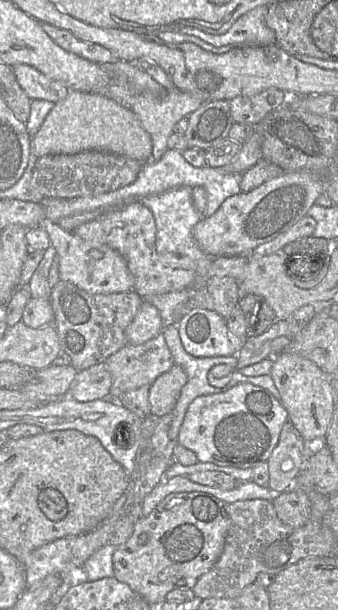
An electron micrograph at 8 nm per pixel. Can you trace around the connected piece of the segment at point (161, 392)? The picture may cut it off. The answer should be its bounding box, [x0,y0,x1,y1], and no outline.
[148,364,186,417]

